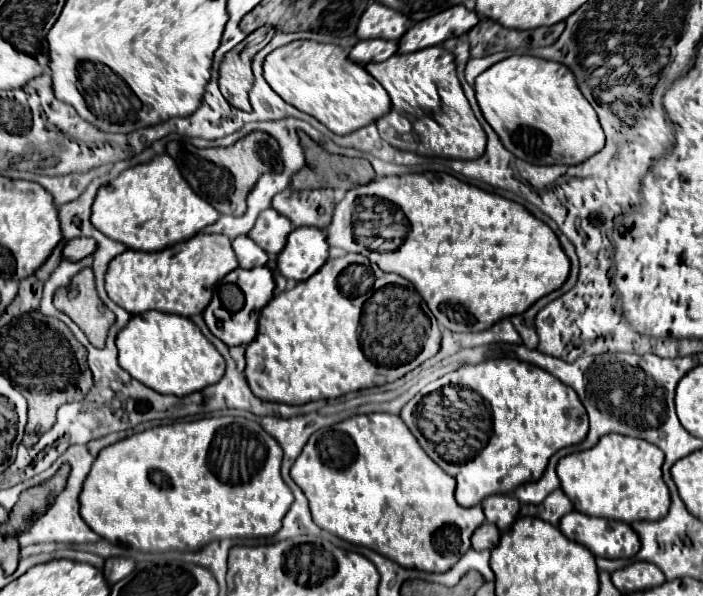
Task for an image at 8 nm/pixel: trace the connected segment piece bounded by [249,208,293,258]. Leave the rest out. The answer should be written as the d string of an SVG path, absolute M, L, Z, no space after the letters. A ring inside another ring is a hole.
M269 208L261 212L249 236L269 254L269 258L277 258L279 252L285 248L285 240L291 230L293 230L291 222L285 216L281 216L277 210Z

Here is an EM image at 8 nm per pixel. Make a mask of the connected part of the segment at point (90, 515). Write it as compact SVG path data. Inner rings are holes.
M219 416L219 418L203 418L203 420L195 420L195 422L175 422L175 424L167 424L167 426L157 426L157 428L145 430L141 434L135 434L131 438L119 440L117 444L107 446L95 458L93 468L91 468L85 484L83 484L83 492L79 496L79 500L81 500L81 518L101 538L105 538L105 540L109 540L113 544L127 544L133 550L141 550L141 552L167 552L167 550L195 552L195 550L203 548L205 544L213 542L215 538L223 540L223 538L263 538L263 536L273 536L281 528L281 520L283 520L285 512L293 504L293 494L291 494L291 490L287 488L287 484L283 482L283 478L279 474L281 458L283 458L283 452L281 452L277 440L273 440L273 436L269 436L257 422L247 420L247 418Z

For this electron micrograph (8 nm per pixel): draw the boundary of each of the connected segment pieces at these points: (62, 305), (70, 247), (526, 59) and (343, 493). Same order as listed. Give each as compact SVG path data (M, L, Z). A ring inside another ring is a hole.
M87 268L77 274L69 288L61 288L55 294L55 308L65 312L89 338L95 348L105 346L109 328L115 322L115 314L97 296L93 270Z
M75 238L75 240L69 240L65 244L63 256L65 256L65 260L77 262L77 260L91 256L95 250L97 250L97 244L91 238Z
M509 56L489 70L485 70L475 80L475 96L479 108L489 122L489 126L497 132L503 146L515 154L517 158L531 164L581 164L595 152L599 152L605 144L605 134L597 120L593 106L585 100L581 90L577 88L573 72L567 66L535 56Z
M357 414L357 416L351 416L351 418L339 422L339 424L331 426L331 428L323 428L321 432L315 432L309 438L309 444L305 444L301 456L295 460L295 464L291 468L291 478L295 480L295 484L307 496L313 522L319 528L335 534L341 540L347 540L347 542L357 544L357 546L371 548L371 550L379 552L381 556L389 556L389 560L393 560L393 562L397 562L397 564L401 564L405 568L415 568L415 570L421 570L421 572L435 572L435 574L447 572L471 548L469 538L485 522L485 514L483 514L481 506L463 508L463 506L459 506L455 502L455 496L453 496L455 480L453 480L453 476L449 476L447 472L441 472L441 468L437 468L437 464L433 464L433 460L429 460L429 456L425 456L425 450L417 444L415 436L409 432L409 428L405 428L405 422L395 414L367 414L367 416Z

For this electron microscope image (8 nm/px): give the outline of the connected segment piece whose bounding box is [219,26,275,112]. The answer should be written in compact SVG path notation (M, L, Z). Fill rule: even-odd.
M261 26L255 32L251 32L243 42L239 42L231 52L225 54L221 62L221 76L219 76L219 88L225 100L243 110L251 112L249 104L249 90L253 86L253 72L251 72L251 58L269 44L273 38L275 28L273 26Z

